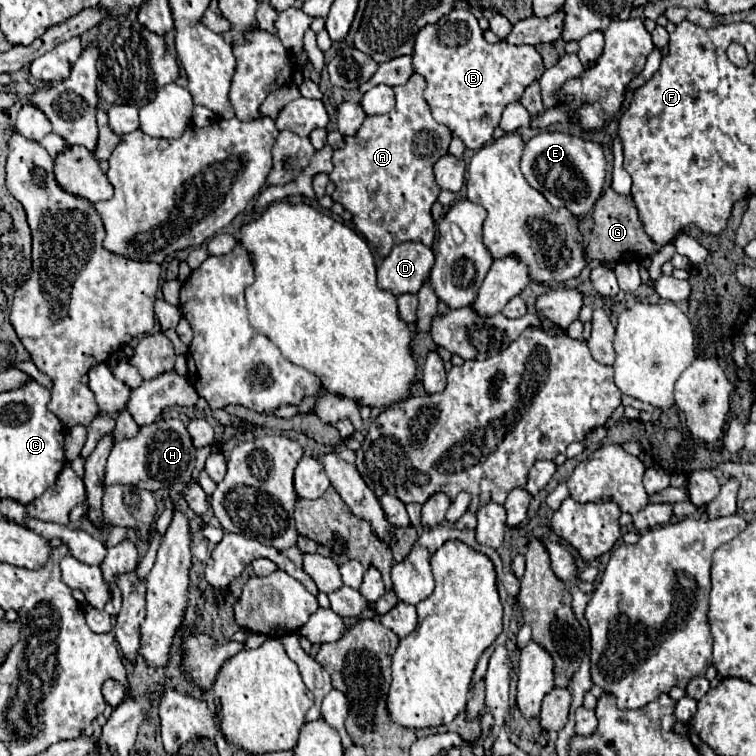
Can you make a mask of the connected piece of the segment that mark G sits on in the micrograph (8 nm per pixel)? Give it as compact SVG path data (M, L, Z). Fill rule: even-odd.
M612 188L604 190L602 198L594 206L594 228L590 232L586 254L600 262L632 262L646 258L654 250L658 250L658 246L642 230L634 200L630 196L620 196Z

